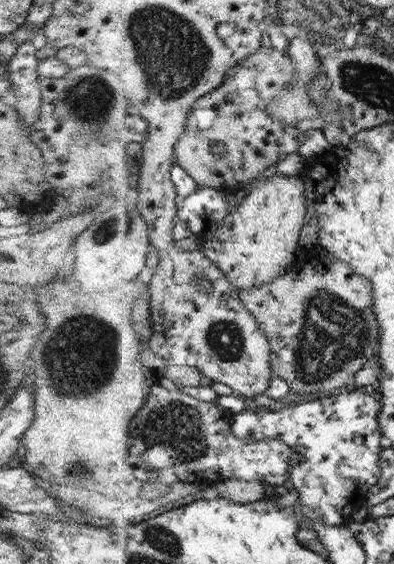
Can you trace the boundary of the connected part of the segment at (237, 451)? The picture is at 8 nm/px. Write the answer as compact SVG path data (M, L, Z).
M166 377L155 384L148 403L132 423L131 462L143 481L185 481L198 483L194 489L206 491L213 484L229 479L263 481L270 490L291 481L291 467L300 461L299 452L279 439L263 439L251 443L234 433L236 414L227 409L221 423L209 425L209 402L201 401L179 389Z

